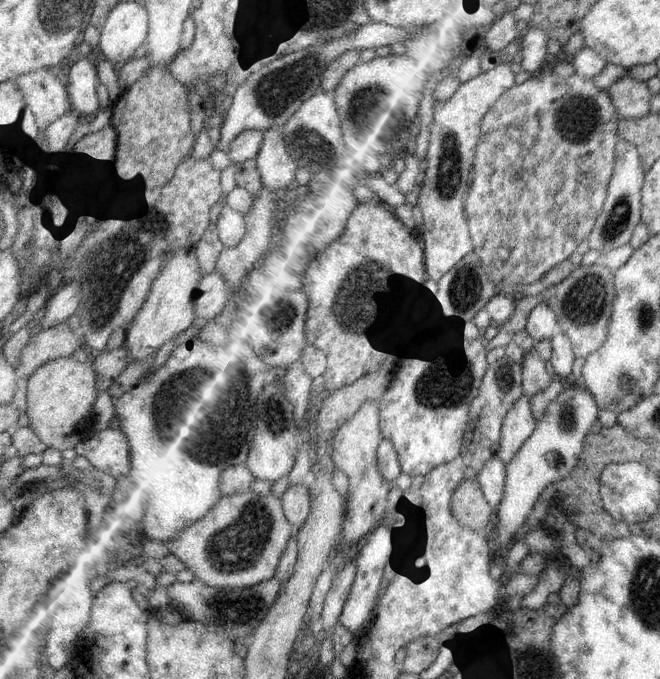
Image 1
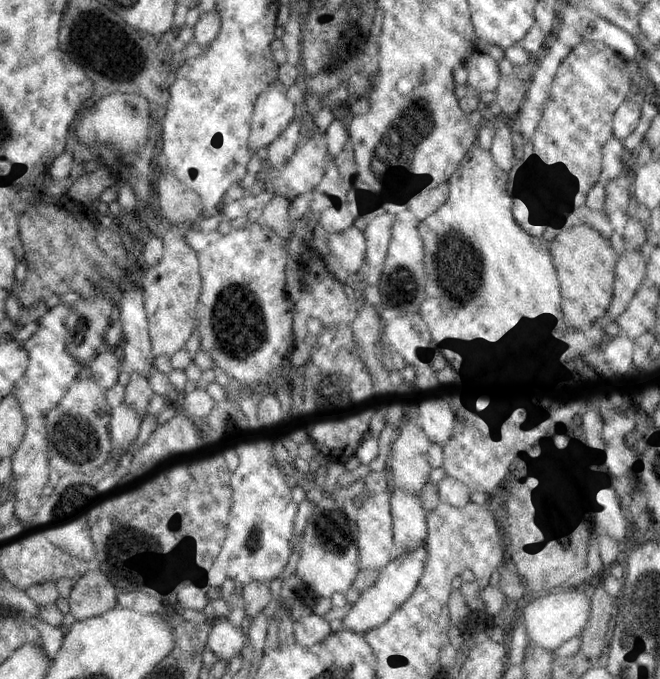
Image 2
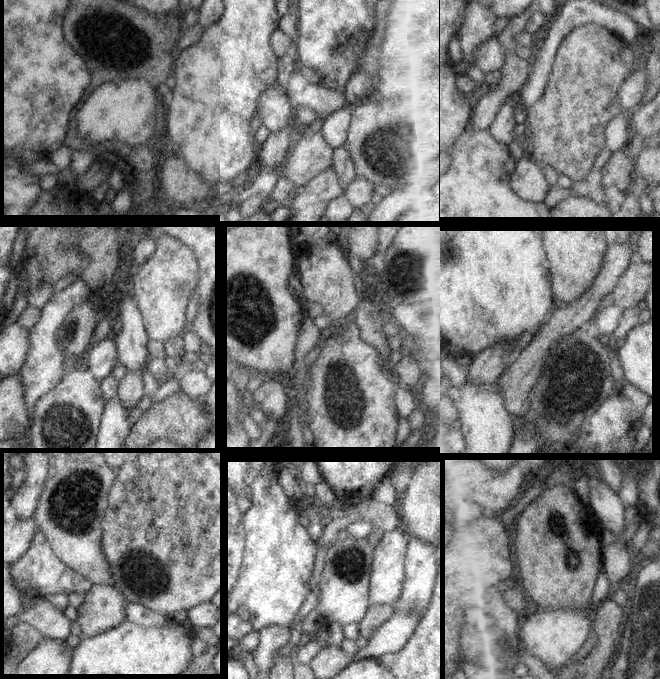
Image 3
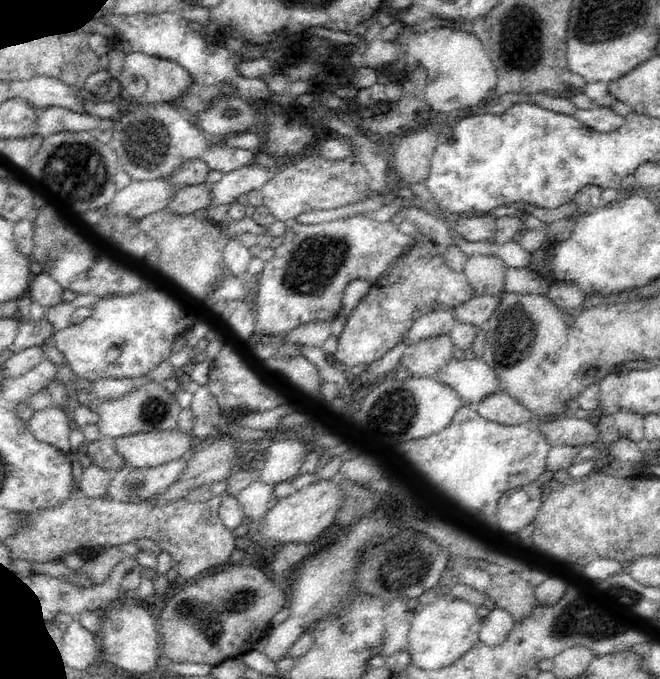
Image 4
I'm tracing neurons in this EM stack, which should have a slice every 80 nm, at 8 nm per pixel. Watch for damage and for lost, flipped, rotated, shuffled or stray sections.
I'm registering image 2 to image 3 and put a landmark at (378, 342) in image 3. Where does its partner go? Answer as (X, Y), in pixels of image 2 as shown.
(375, 363)

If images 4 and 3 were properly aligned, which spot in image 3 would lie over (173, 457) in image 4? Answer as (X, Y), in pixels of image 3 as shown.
(404, 558)

